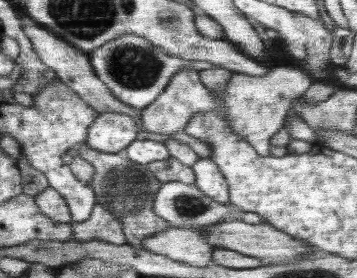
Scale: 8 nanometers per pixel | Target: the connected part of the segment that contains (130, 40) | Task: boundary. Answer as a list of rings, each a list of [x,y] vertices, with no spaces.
[[[120,35],[118,39],[104,43],[102,47],[94,49],[88,55],[96,76],[108,86],[114,96],[139,109],[151,105],[152,101],[164,91],[164,87],[170,83],[174,73],[178,73],[182,67],[198,72],[216,68],[216,65],[210,62],[188,61],[175,55],[168,55],[162,48],[152,45],[150,41],[138,35]]]

